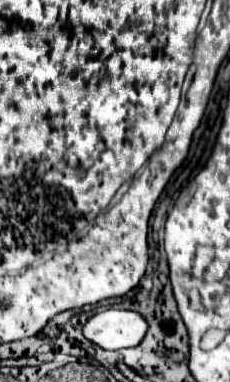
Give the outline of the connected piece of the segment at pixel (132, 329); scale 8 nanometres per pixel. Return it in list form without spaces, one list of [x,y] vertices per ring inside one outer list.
[[[107,309],[93,315],[83,327],[83,335],[107,351],[135,347],[147,335],[147,319],[137,311]]]

